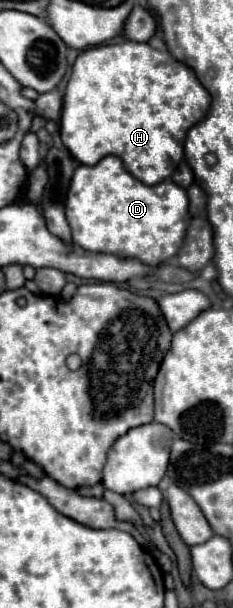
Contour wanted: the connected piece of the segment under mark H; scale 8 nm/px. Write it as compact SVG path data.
M130 40L100 44L84 50L72 66L60 116L60 138L78 162L94 166L104 156L114 154L134 178L152 186L172 176L184 156L182 146L186 132L208 114L208 108L210 94L198 78L194 78L194 72L188 66L182 66L182 62L170 58L166 50L160 52L148 44Z

